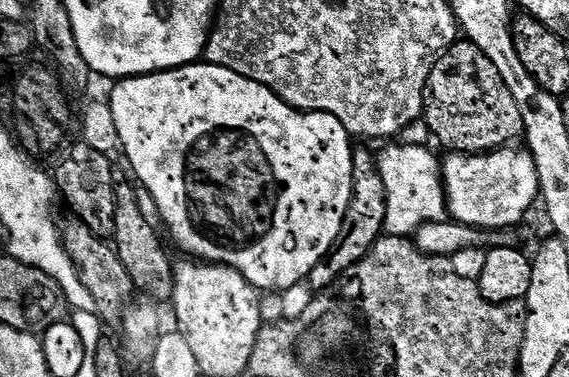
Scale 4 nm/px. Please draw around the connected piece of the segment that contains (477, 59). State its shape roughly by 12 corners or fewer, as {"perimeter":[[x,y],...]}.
{"perimeter":[[458,42],[425,87],[424,123],[453,154],[524,133],[495,62]]}

